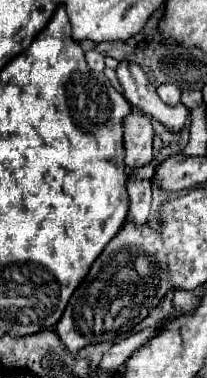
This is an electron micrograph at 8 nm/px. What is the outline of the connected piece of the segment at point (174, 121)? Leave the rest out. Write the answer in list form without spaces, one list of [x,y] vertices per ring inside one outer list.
[[[158,100],[158,104],[154,104],[152,108],[146,108],[146,114],[156,118],[166,130],[180,134],[186,126],[186,118],[188,118],[188,108],[184,104],[176,104],[176,106],[168,106],[162,100]]]

